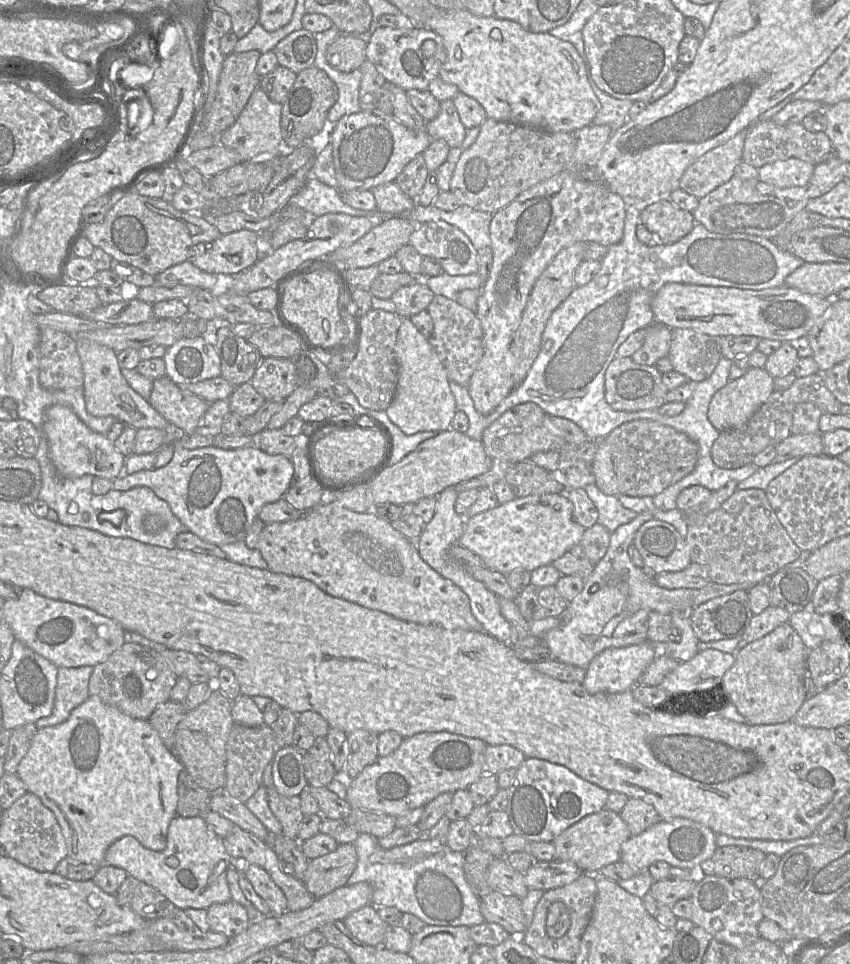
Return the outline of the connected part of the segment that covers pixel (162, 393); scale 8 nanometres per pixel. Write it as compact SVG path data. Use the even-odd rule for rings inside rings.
M167 376L153 380L149 403L185 434L194 434L210 403L183 389Z

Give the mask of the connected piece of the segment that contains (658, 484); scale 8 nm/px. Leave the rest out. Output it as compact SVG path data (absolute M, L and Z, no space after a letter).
M649 419L632 420L616 427L605 437L611 448L620 494L655 497L690 474L698 460L698 444L686 434Z

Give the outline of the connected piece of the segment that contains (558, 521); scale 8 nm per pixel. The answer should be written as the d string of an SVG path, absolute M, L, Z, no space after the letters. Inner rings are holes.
M566 493L535 494L516 497L512 501L465 519L465 529L457 544L477 554L486 568L507 576L515 569L532 572L541 566L553 564L572 547L580 544L585 530L574 519L574 507Z

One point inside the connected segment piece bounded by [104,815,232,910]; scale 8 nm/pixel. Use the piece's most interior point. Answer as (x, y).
(191, 872)

